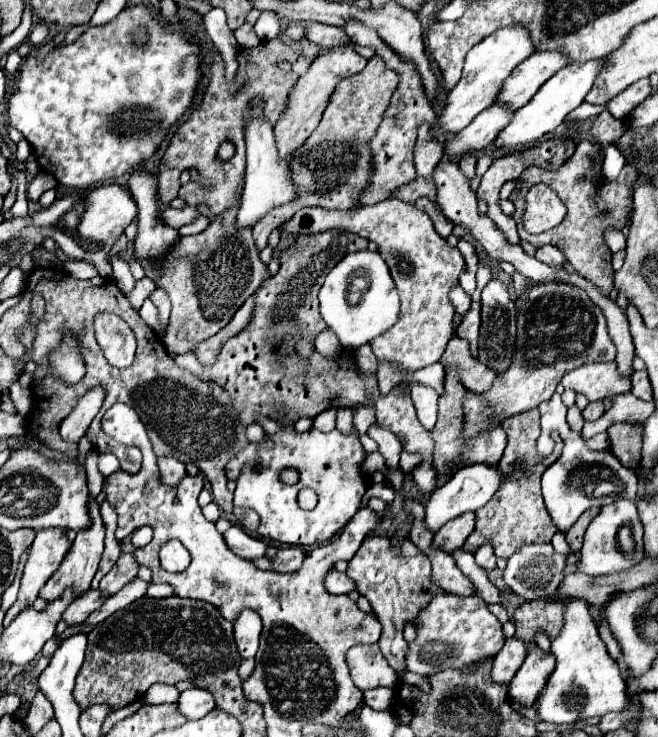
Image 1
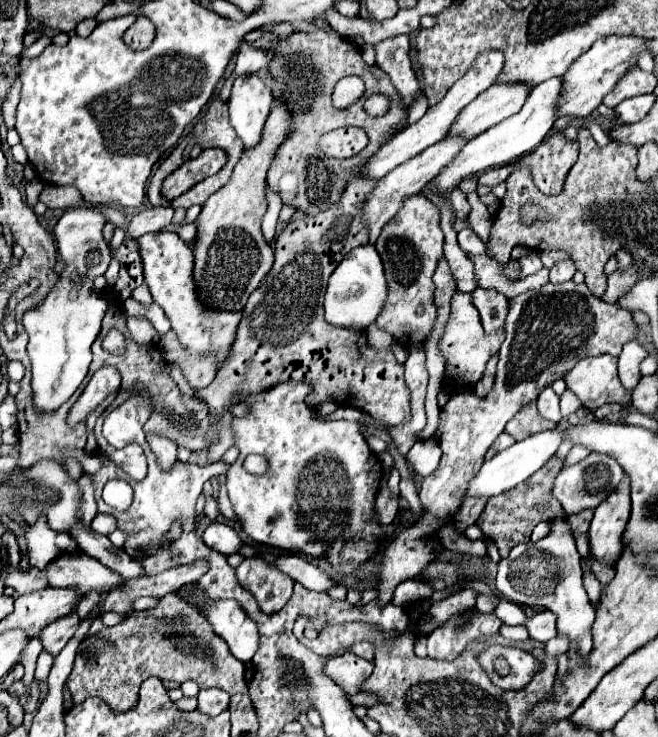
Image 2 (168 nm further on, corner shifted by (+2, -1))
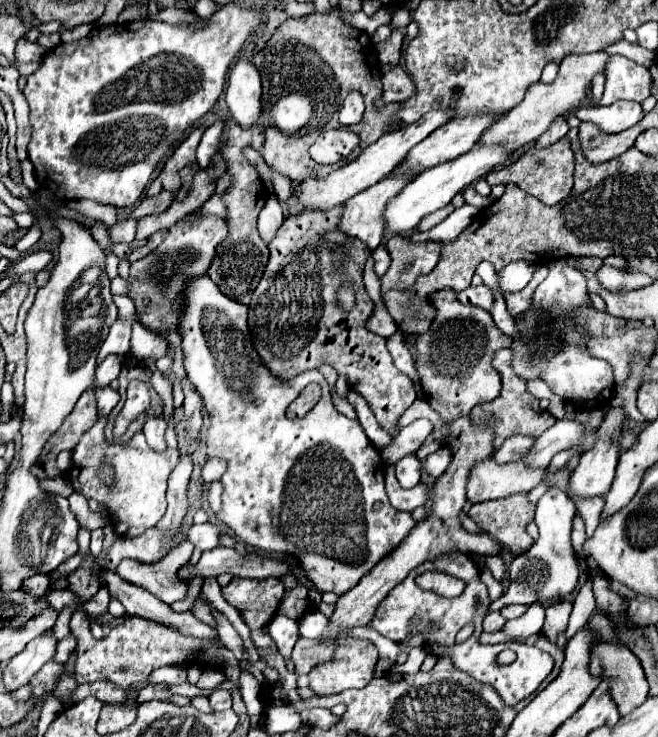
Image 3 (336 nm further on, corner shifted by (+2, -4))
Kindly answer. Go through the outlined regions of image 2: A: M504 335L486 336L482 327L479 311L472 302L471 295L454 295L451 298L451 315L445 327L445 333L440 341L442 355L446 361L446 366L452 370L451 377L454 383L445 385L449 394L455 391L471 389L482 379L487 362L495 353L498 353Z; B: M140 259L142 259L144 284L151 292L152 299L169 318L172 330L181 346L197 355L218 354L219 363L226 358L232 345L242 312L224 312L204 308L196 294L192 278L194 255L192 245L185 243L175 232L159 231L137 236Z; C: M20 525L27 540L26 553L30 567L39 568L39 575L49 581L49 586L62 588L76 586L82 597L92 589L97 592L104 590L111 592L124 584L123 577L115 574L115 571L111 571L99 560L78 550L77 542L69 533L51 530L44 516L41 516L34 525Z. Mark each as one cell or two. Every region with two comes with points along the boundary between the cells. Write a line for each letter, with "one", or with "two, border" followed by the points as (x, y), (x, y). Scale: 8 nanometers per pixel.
A: one
B: one
C: two, border (78, 550), (62, 552), (39, 568)

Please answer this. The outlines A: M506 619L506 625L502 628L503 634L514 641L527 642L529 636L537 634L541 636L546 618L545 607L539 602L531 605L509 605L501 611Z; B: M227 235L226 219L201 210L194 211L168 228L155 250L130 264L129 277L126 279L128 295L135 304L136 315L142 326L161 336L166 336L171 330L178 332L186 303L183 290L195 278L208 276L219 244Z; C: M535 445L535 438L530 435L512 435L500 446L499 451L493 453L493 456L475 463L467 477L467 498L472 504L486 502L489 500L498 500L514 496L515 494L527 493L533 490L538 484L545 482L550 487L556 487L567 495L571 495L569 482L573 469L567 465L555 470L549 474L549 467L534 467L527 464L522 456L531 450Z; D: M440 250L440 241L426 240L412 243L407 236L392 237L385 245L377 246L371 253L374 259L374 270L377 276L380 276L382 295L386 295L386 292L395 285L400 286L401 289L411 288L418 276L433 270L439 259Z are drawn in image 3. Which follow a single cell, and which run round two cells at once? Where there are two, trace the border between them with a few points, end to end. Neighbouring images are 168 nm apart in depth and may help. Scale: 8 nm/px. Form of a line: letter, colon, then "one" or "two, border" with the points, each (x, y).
A: two, border (528, 605), (525, 613), (506, 620)
B: one
C: two, border (493, 456), (497, 462), (503, 463), (521, 459)
D: two, border (384, 245), (390, 254), (391, 261), (388, 269), (380, 277)

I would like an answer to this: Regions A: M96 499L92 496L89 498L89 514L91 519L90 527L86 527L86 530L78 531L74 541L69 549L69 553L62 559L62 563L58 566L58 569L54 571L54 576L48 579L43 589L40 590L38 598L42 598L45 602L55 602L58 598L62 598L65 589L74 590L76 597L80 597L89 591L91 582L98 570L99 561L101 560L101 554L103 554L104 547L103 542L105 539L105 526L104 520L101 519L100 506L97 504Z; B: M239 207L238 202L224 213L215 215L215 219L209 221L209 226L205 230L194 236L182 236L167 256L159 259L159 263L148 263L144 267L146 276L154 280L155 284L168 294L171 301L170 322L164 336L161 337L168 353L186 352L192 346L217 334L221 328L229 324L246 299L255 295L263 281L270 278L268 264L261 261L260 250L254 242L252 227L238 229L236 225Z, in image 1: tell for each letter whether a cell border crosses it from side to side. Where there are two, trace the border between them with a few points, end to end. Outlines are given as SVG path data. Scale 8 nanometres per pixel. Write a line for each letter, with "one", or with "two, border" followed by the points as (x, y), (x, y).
A: one
B: one

